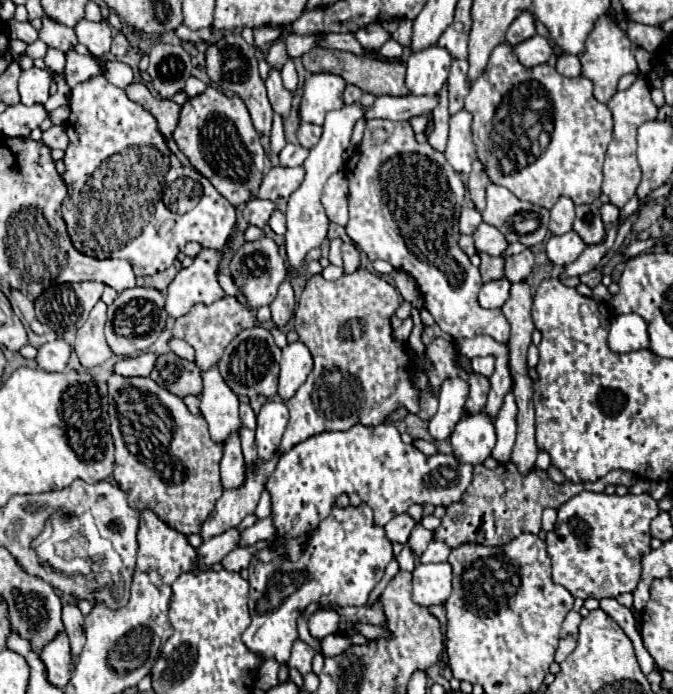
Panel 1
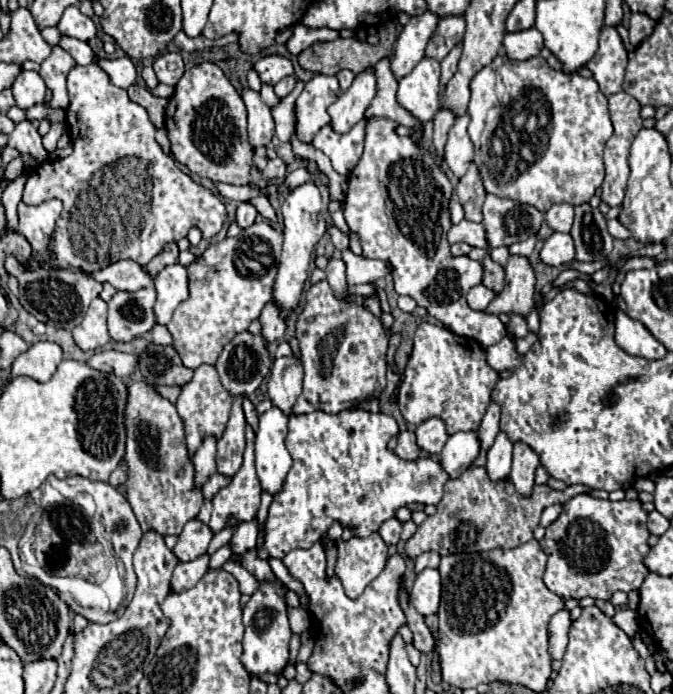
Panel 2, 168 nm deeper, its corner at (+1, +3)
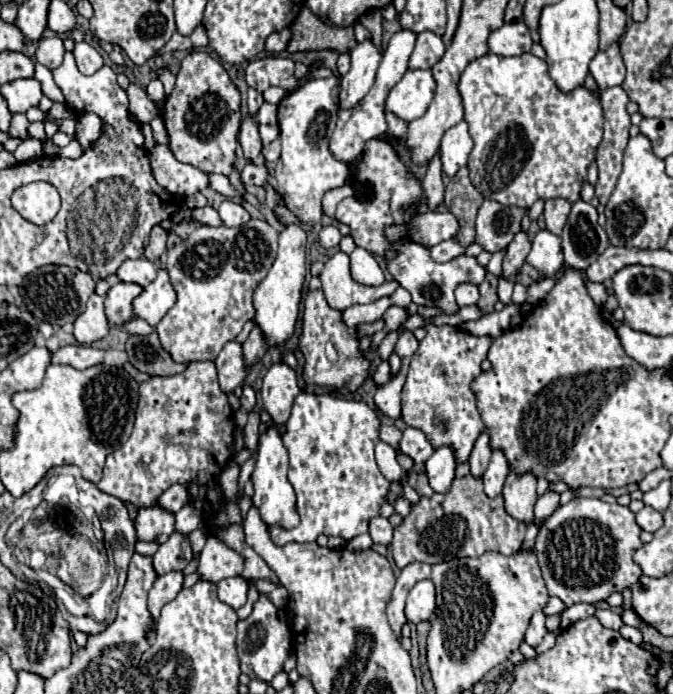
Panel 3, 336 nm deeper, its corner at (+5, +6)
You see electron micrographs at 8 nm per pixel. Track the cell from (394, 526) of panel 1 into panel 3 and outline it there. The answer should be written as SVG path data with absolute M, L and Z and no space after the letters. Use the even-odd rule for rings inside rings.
M376 516L370 520L370 536L376 544L384 544L384 546L390 546L390 538L392 538L392 526L386 518L382 516Z

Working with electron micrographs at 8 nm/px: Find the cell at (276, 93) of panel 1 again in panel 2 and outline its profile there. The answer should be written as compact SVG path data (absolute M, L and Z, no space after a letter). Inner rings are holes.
M286 95L280 99L276 107L272 107L272 117L276 123L276 135L280 141L290 141L292 131L296 127L296 113L294 113L294 95Z

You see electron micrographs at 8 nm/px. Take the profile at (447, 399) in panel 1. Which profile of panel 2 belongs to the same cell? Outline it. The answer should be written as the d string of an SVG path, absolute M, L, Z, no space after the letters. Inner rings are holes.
M432 417L416 427L416 441L418 441L420 449L426 451L428 455L438 455L446 443L446 439L448 439L446 425L440 417Z

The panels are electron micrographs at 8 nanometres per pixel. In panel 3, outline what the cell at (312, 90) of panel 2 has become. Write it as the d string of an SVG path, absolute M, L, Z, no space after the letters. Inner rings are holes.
M316 78L300 84L292 92L288 92L278 104L278 126L280 126L280 142L282 154L276 164L276 180L280 192L280 204L286 206L302 224L316 226L320 224L322 196L328 190L344 186L350 178L350 164L334 158L328 148L328 140L334 132L338 118L338 94L340 94L340 78Z

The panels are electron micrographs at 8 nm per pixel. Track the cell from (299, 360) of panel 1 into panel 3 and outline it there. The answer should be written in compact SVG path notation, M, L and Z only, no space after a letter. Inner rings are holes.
M284 362L274 364L264 376L260 394L262 394L262 404L266 412L272 416L272 420L276 424L284 424L290 418L294 398L300 394L296 372Z

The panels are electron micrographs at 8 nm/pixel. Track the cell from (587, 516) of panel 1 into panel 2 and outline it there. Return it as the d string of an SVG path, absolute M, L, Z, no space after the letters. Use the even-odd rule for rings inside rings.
M580 493L562 505L560 517L546 527L540 545L548 555L544 573L546 587L564 599L610 599L616 591L640 589L648 575L644 557L648 547L648 513L638 499L596 499Z

